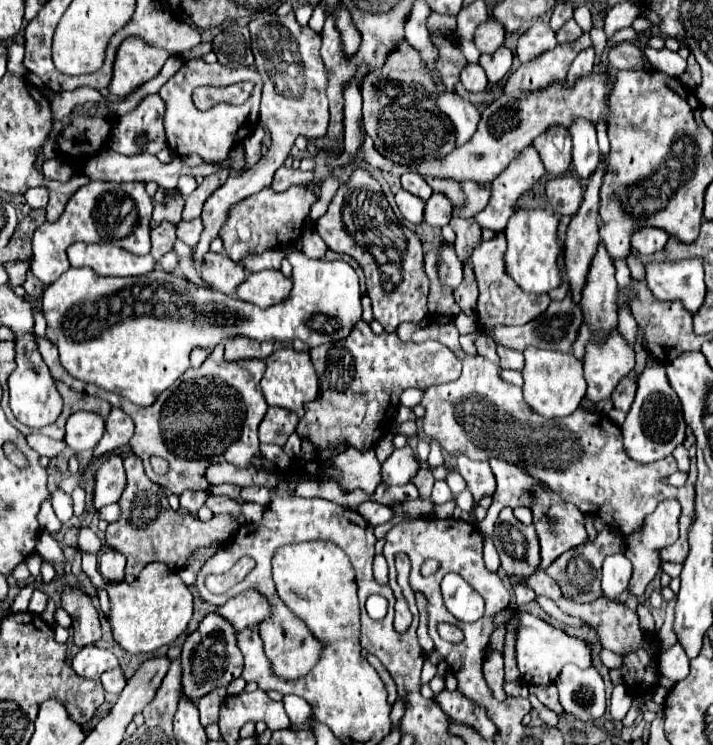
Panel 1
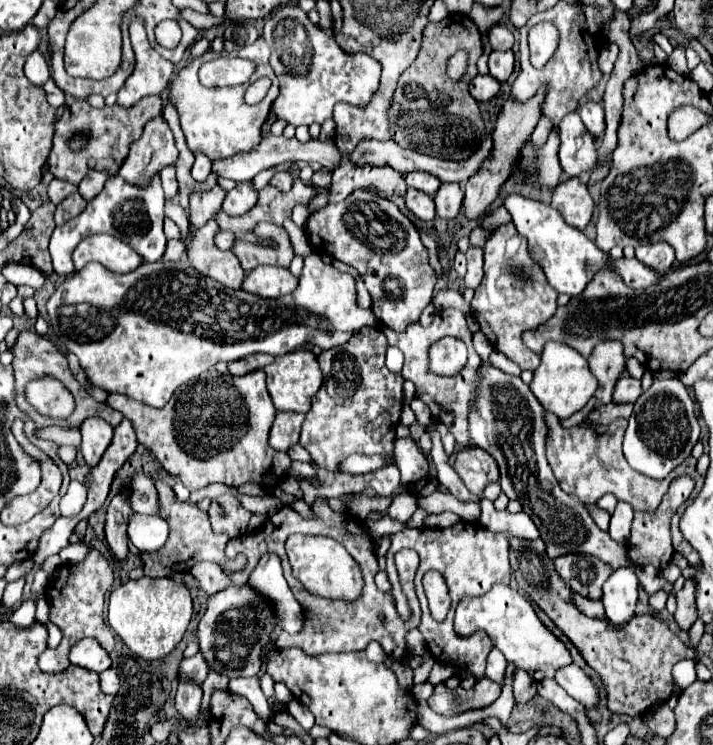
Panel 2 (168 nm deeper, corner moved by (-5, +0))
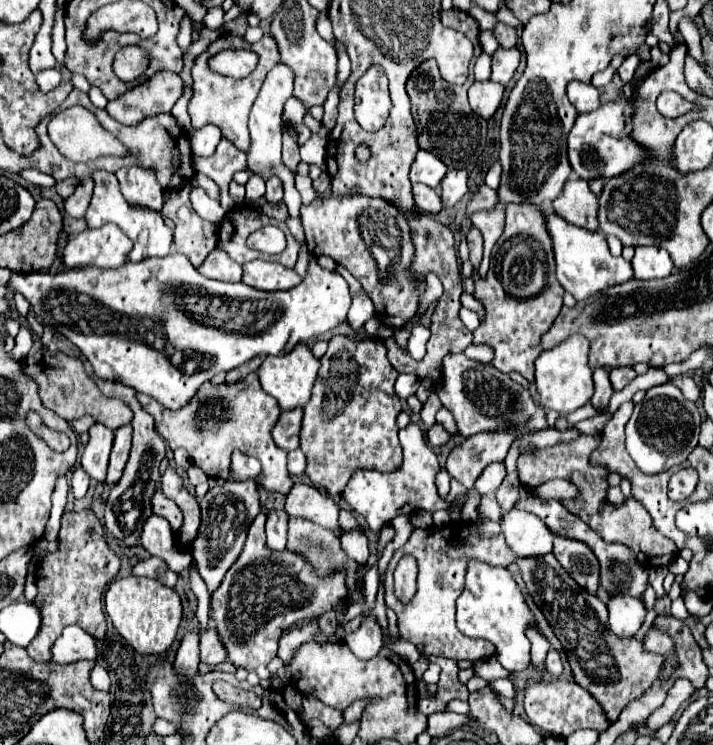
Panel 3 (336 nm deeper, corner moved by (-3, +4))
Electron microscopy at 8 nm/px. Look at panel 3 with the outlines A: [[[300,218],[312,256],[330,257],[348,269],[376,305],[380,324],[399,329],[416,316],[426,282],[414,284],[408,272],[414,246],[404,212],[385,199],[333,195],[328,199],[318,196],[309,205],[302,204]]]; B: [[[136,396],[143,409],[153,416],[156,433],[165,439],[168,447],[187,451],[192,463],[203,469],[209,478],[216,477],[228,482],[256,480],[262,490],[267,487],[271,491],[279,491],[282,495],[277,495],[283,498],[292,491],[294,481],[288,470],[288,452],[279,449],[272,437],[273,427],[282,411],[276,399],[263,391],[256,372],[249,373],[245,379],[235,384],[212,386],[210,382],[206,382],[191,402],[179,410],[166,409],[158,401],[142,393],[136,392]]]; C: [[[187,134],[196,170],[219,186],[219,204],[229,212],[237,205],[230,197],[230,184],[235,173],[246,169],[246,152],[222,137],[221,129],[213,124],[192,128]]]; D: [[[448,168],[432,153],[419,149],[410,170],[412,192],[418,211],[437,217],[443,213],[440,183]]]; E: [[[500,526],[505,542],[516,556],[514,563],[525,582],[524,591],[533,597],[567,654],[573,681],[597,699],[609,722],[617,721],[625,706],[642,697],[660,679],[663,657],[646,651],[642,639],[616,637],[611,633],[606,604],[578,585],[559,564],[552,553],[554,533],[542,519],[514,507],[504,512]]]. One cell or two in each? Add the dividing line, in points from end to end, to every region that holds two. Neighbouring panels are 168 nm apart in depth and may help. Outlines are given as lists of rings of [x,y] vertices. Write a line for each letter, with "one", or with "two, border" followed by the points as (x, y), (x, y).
A: one
B: two, border (255, 479), (261, 475), (260, 463), (253, 456), (237, 449), (230, 457), (227, 480)
C: two, border (222, 137), (209, 156), (194, 156)
D: two, border (412, 183), (420, 182), (438, 189)
E: two, border (551, 553), (536, 557), (519, 556), (516, 558)

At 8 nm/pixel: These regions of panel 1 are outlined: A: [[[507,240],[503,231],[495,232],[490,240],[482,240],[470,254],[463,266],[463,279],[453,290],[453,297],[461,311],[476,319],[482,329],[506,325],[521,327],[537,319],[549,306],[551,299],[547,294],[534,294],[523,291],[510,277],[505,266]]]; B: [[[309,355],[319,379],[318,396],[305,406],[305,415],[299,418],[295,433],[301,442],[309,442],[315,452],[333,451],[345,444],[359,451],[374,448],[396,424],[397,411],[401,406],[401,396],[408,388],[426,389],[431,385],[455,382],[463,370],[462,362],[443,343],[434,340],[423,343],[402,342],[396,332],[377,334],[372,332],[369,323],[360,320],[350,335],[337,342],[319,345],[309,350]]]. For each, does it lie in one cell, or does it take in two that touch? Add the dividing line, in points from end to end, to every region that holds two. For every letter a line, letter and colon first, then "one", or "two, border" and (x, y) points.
A: two, border (470, 259), (478, 291), (474, 308), (476, 318)
B: one

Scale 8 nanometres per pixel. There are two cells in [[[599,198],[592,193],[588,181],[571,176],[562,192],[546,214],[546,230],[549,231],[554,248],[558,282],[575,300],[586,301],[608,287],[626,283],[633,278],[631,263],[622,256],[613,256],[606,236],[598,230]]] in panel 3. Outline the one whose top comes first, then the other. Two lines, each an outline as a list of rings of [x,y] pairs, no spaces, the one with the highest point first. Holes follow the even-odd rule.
[[[571,176],[550,208],[552,213],[573,226],[598,231],[599,198],[592,193],[588,181]]]
[[[552,212],[546,214],[546,230],[549,231],[554,248],[558,282],[575,300],[586,301],[608,287],[626,283],[633,278],[631,263],[622,256],[613,256],[606,236],[600,230],[589,231],[573,226]]]

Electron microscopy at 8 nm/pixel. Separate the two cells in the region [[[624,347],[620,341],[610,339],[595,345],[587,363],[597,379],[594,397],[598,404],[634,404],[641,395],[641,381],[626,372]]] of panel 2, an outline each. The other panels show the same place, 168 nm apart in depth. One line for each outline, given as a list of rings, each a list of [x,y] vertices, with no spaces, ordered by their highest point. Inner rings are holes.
[[[610,339],[595,345],[587,363],[591,374],[597,379],[594,397],[598,404],[612,403],[615,384],[626,372],[626,359],[620,341]]]
[[[624,372],[619,377],[619,380],[617,380],[617,384],[615,384],[612,402],[633,405],[642,393],[641,387],[641,381],[639,379],[635,379],[628,372]]]

